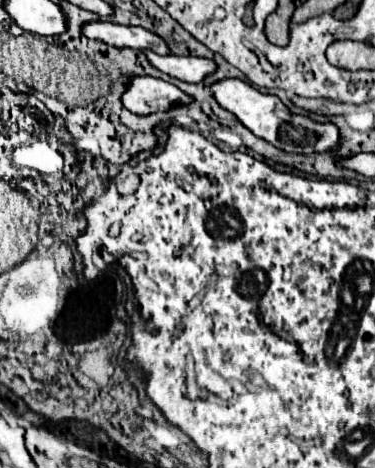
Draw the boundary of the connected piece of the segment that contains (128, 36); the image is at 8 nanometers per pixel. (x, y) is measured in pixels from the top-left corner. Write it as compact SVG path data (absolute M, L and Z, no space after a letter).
M97 21L97 23L87 23L83 27L83 33L89 39L99 39L99 41L119 47L119 49L123 49L123 47L129 47L135 51L149 49L159 55L167 55L167 53L171 55L169 45L159 35L155 35L143 27L125 27L125 25Z

